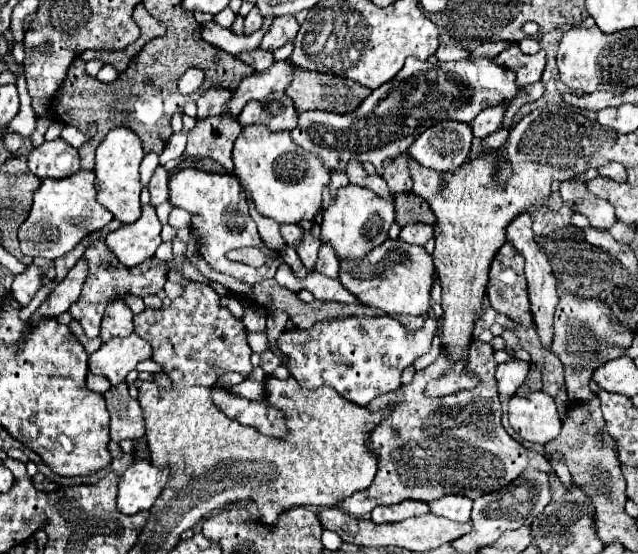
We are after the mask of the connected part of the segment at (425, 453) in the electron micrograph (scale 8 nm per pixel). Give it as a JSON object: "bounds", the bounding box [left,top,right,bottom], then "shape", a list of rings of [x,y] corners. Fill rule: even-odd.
{"bounds":[340,341,554,517],"shape":[[[472,341],[468,347],[468,357],[464,367],[478,375],[478,385],[474,389],[462,389],[444,397],[428,397],[426,395],[426,385],[432,379],[440,379],[444,373],[448,373],[450,369],[454,369],[454,359],[448,357],[446,353],[442,353],[432,365],[428,365],[422,371],[416,371],[414,381],[410,385],[402,385],[398,391],[390,393],[390,395],[382,395],[376,397],[372,403],[368,403],[368,411],[382,411],[386,409],[390,403],[394,405],[390,415],[384,417],[374,431],[368,437],[368,447],[378,451],[378,473],[372,481],[370,487],[366,487],[364,491],[356,491],[354,495],[342,499],[340,509],[344,509],[350,515],[362,517],[366,513],[372,511],[372,507],[376,505],[390,505],[390,503],[400,503],[402,499],[416,499],[416,501],[426,501],[430,503],[432,499],[438,499],[440,495],[464,495],[470,499],[478,499],[480,495],[498,491],[506,485],[512,483],[512,479],[520,477],[526,469],[534,467],[542,473],[554,473],[554,467],[550,465],[550,461],[536,453],[530,451],[526,447],[522,447],[518,441],[514,441],[502,427],[502,407],[500,407],[500,399],[498,399],[498,391],[496,391],[496,379],[494,379],[494,369],[496,369],[496,361],[492,357],[494,349],[488,343],[482,341]]]}

